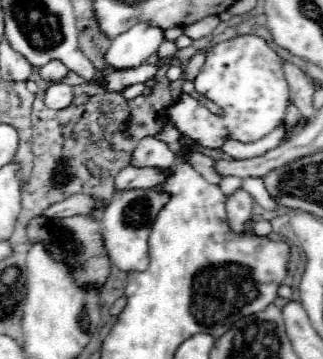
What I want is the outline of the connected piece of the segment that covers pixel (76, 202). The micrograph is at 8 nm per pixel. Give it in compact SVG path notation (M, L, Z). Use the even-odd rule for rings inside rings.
M73 195L61 203L55 203L49 207L43 215L49 217L65 217L65 215L79 215L79 213L91 213L93 207L101 207L99 201L95 201L89 195Z

